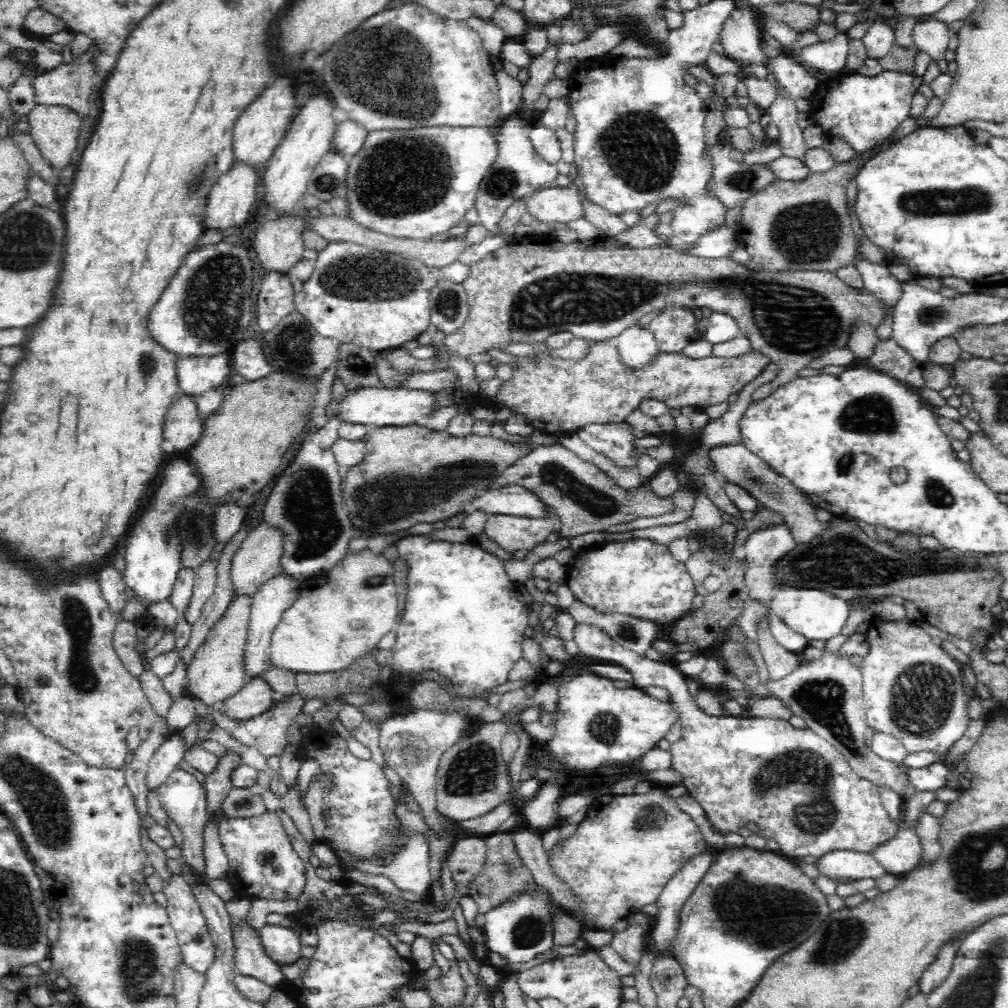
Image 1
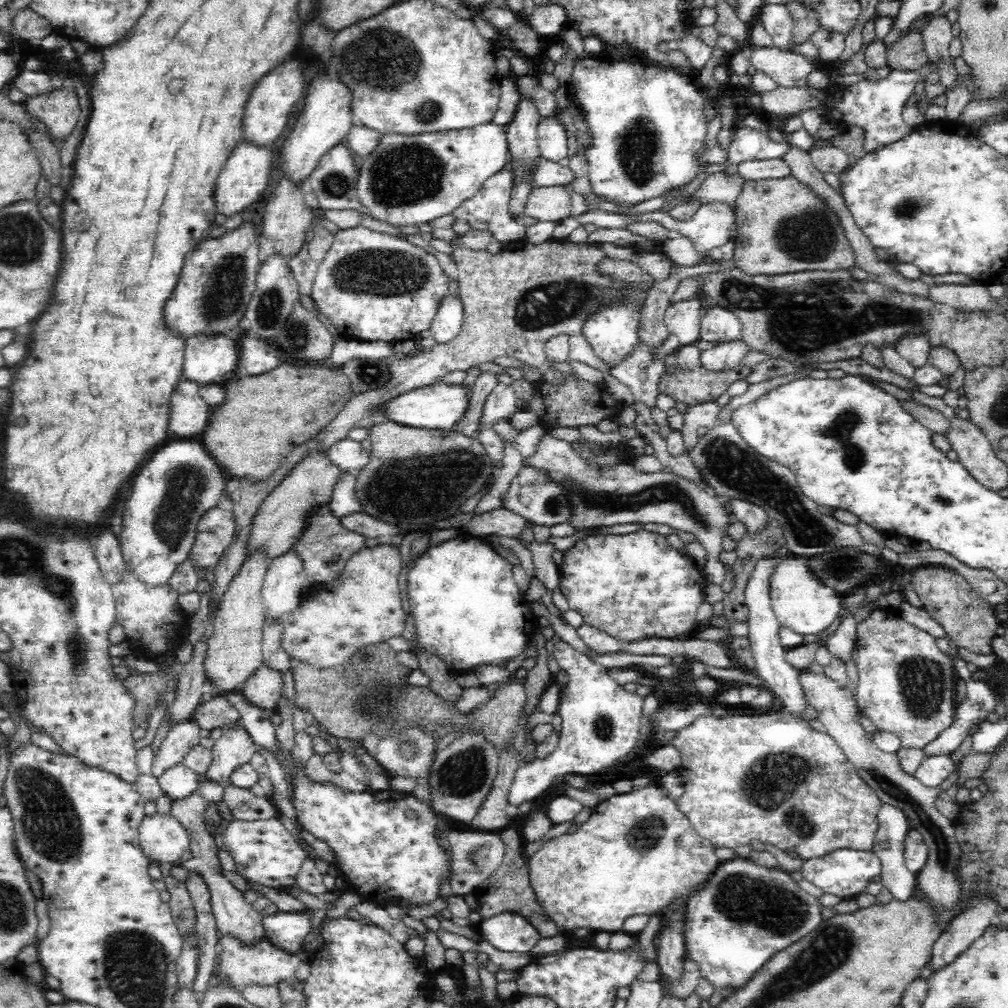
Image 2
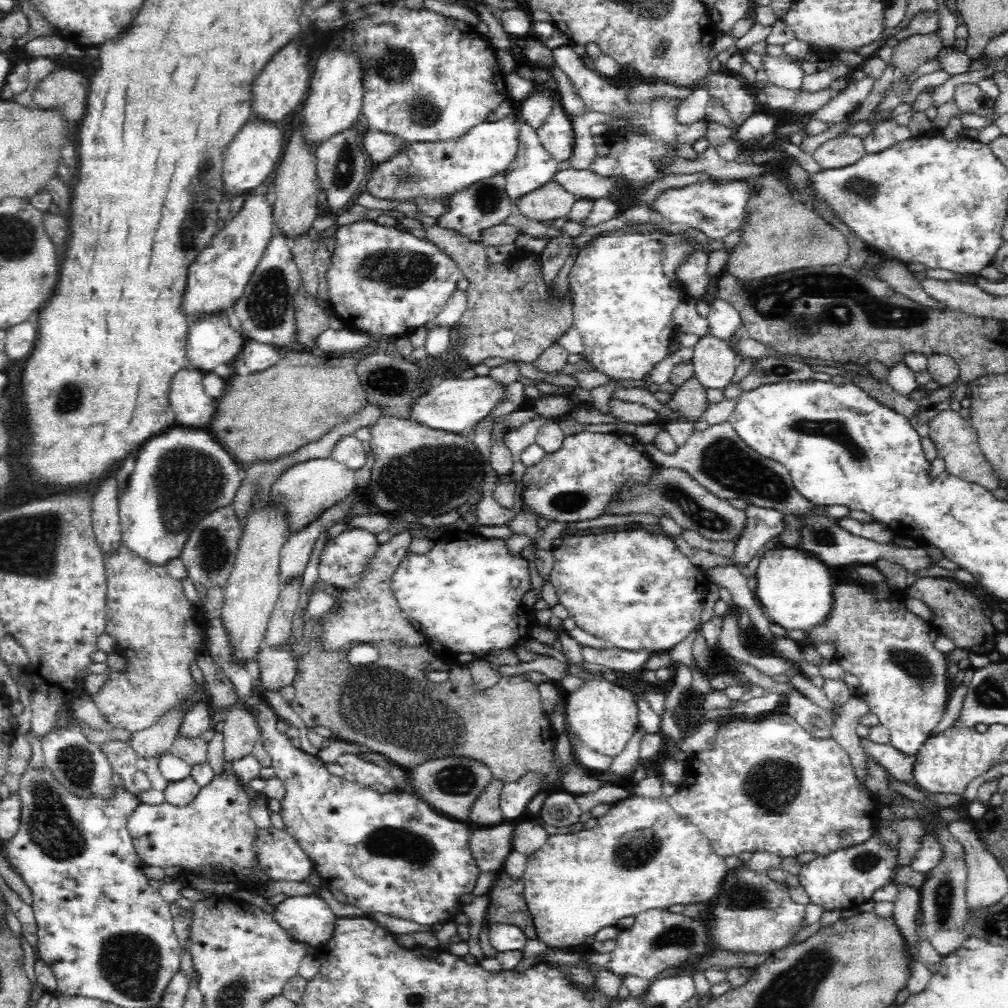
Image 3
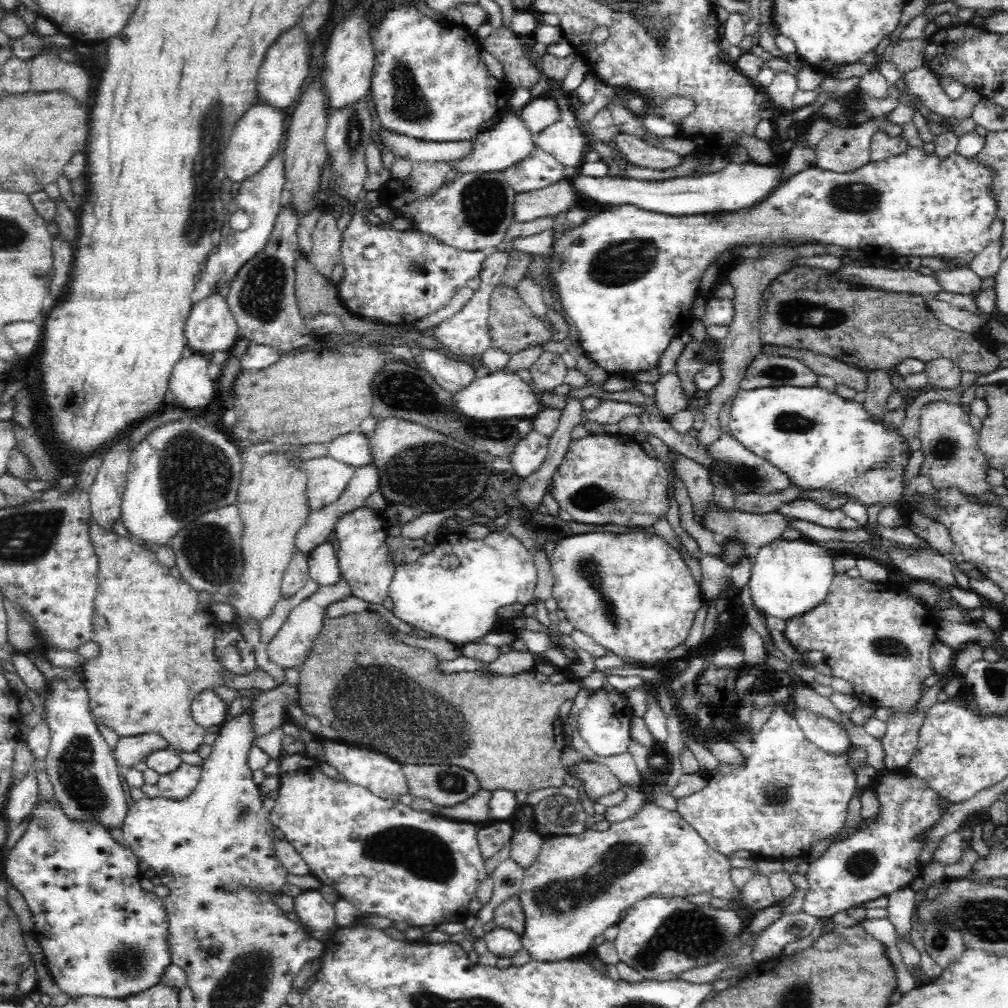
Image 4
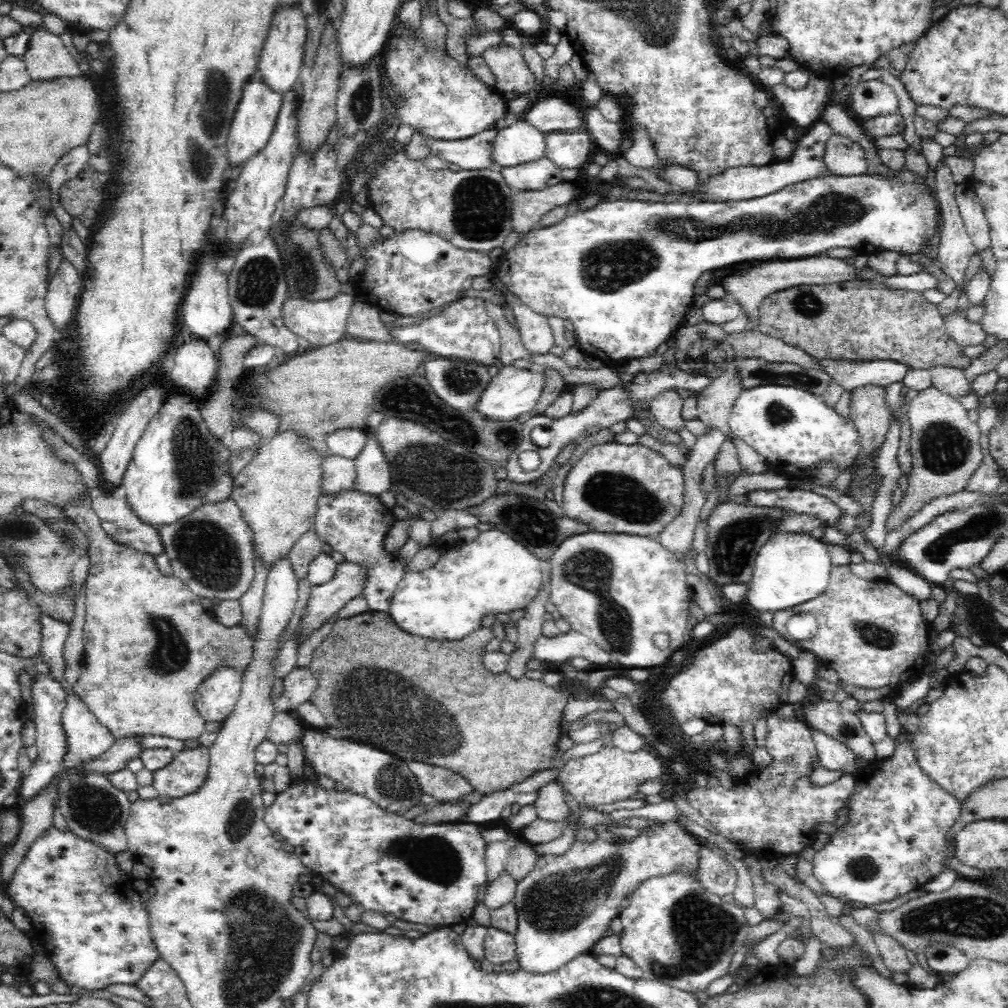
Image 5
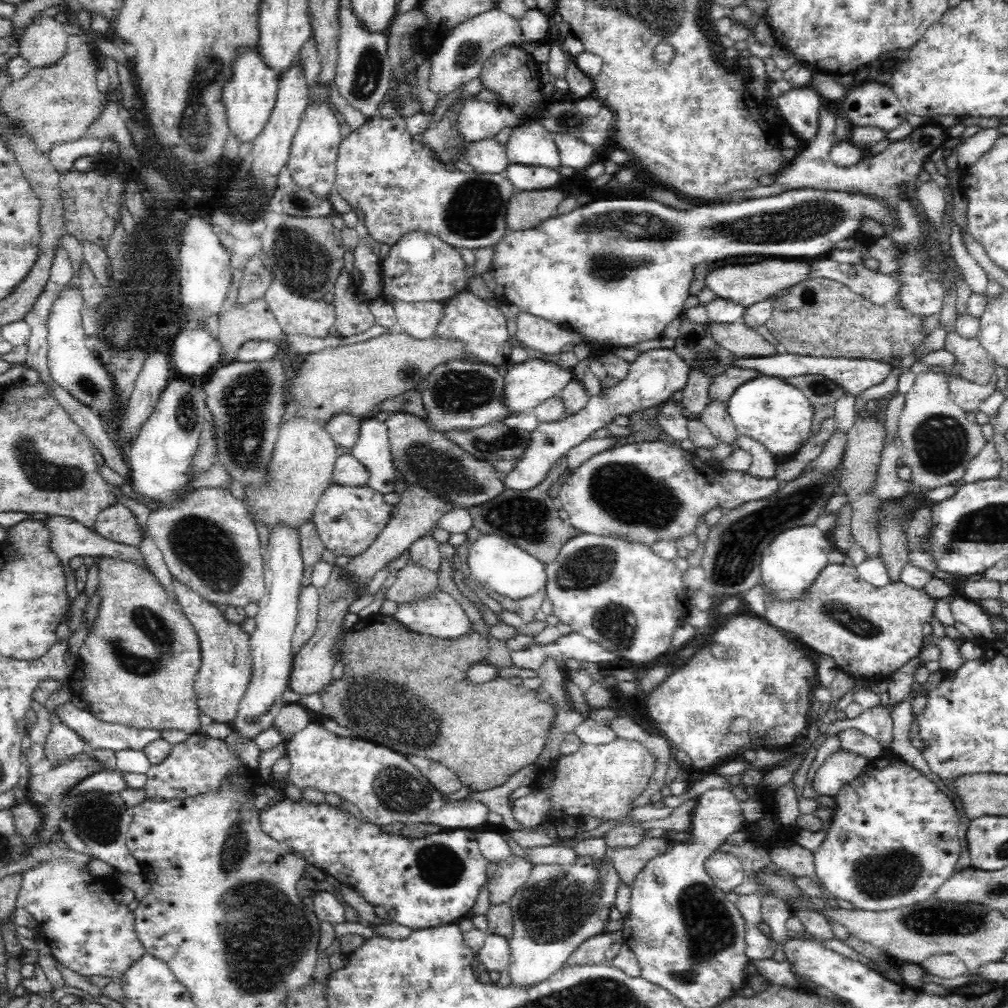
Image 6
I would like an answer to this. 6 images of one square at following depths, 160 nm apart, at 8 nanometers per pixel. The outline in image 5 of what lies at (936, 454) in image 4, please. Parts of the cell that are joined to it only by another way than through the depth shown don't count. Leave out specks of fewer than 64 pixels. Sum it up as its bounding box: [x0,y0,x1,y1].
[886,386,984,531]

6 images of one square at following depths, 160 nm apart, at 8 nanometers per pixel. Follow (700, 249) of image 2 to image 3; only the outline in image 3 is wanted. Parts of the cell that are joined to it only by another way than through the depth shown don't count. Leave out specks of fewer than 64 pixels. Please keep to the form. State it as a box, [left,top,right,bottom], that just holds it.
[651,178,753,240]

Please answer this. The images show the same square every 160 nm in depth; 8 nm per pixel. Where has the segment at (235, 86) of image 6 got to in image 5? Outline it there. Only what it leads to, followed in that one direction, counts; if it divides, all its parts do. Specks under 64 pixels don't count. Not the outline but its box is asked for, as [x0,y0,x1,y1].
[227,74,282,168]

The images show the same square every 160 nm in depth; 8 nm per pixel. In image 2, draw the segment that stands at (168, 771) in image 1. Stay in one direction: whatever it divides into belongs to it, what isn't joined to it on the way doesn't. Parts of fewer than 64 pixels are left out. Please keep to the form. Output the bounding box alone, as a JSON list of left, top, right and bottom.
[152,720,199,779]

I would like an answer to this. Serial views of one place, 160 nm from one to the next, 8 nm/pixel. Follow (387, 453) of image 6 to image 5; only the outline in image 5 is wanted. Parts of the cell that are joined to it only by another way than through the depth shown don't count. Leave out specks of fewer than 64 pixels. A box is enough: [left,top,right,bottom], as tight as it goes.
[353,430,391,497]

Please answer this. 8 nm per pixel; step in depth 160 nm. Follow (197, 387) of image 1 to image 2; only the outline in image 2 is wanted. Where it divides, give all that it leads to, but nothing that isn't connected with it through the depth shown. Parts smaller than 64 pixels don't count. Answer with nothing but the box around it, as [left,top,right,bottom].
[182,337,239,387]

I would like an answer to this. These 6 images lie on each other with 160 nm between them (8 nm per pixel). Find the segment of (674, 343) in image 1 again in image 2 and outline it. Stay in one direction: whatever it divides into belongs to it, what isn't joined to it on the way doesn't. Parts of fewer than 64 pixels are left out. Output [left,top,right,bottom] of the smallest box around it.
[664,298,701,345]

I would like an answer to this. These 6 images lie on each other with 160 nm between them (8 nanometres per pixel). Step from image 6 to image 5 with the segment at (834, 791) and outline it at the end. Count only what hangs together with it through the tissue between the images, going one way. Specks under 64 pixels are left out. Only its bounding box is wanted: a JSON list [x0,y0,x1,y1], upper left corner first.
[809,727,856,774]

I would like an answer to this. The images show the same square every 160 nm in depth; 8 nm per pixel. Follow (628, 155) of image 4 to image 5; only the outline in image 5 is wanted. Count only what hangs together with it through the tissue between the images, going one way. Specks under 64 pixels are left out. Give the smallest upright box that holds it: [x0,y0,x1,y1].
[583,108,626,155]

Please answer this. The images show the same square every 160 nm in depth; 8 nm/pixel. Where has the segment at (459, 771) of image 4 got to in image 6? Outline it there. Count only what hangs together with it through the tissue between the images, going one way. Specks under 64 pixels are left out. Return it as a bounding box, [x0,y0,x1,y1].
[407,756,460,795]

